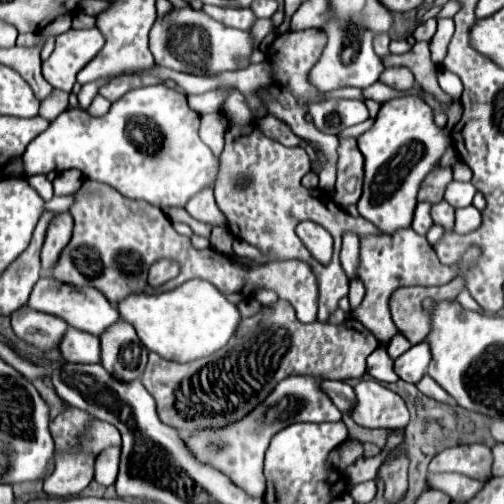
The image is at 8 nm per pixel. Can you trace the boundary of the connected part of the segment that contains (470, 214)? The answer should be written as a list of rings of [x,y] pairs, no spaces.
[[[474,206],[458,208],[456,210],[456,226],[454,226],[454,232],[466,234],[466,232],[478,228],[480,222],[482,222],[482,216],[480,216],[480,212]]]

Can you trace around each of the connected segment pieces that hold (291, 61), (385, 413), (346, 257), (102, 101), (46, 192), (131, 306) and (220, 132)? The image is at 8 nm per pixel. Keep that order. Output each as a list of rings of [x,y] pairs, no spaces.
[[[300,30],[300,32],[286,32],[280,34],[274,44],[270,46],[270,60],[274,64],[274,82],[278,86],[286,86],[290,88],[298,98],[306,100],[310,96],[316,96],[316,88],[310,88],[306,76],[308,70],[314,66],[314,62],[318,62],[322,50],[326,46],[326,32],[324,30]]]
[[[360,380],[354,386],[356,404],[350,412],[364,428],[403,429],[410,420],[404,400],[376,380]]]
[[[344,232],[342,236],[342,252],[340,260],[344,266],[344,272],[348,278],[356,278],[356,268],[358,268],[358,254],[360,254],[360,240],[354,232]]]
[[[98,94],[98,96],[92,100],[92,104],[88,106],[86,112],[92,114],[92,116],[104,116],[104,114],[108,112],[108,108],[110,108],[110,102]]]
[[[38,174],[38,176],[28,176],[26,180],[42,196],[42,200],[50,200],[52,198],[52,184],[50,184],[50,180],[46,176]]]
[[[198,278],[162,294],[130,294],[116,308],[120,318],[136,328],[138,338],[150,352],[174,362],[192,362],[210,356],[210,352],[216,352],[234,336],[240,324],[236,304],[228,302],[210,282]]]
[[[206,114],[202,116],[200,124],[200,138],[202,142],[218,156],[224,148],[224,132],[226,132],[226,118],[222,114]]]

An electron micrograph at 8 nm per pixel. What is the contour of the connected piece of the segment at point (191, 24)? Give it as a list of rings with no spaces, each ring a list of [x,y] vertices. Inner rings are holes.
[[[190,6],[172,8],[170,14],[156,18],[150,30],[150,52],[154,62],[196,76],[214,76],[220,72],[246,68],[250,66],[252,50],[252,38],[248,32],[228,28],[206,16],[202,10],[194,10]]]

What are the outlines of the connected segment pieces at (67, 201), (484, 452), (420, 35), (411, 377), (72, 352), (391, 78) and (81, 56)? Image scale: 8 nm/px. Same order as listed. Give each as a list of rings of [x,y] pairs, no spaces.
[[[62,196],[62,198],[52,198],[50,204],[46,204],[46,210],[52,212],[66,212],[70,208],[70,204],[74,202],[74,196]]]
[[[484,444],[454,446],[446,452],[440,452],[438,458],[432,458],[428,470],[432,472],[458,472],[476,480],[490,478],[492,452]]]
[[[430,18],[430,20],[426,20],[426,22],[422,22],[414,32],[412,32],[412,36],[414,36],[414,40],[424,40],[424,42],[428,42],[432,36],[434,36],[434,32],[436,32],[436,20],[434,18]]]
[[[420,342],[394,360],[394,372],[404,382],[416,384],[426,374],[426,368],[428,368],[430,360],[432,360],[430,346],[426,342]]]
[[[68,328],[60,340],[60,352],[66,362],[96,364],[100,362],[100,340],[94,334]]]
[[[386,68],[380,76],[380,82],[384,82],[390,88],[406,92],[414,86],[414,76],[408,68]]]
[[[68,30],[56,38],[56,48],[48,60],[42,62],[42,76],[56,90],[72,92],[76,74],[90,62],[104,46],[104,36],[96,30]]]

